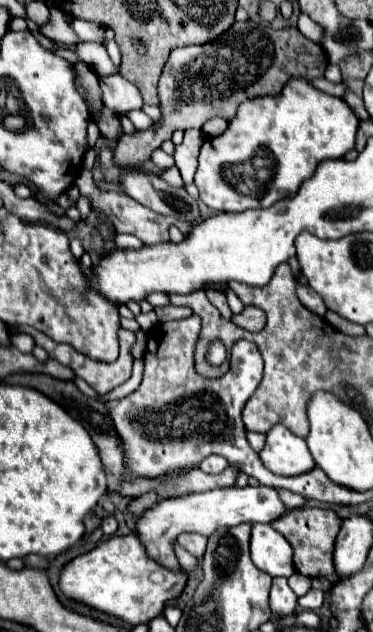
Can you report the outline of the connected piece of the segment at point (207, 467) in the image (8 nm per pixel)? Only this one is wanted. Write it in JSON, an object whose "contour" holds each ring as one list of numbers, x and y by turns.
{"contour":[[211,455,211,457,207,457,203,463,201,463,201,471,203,473,221,473,223,469,227,469,229,467,229,463,227,463,227,459,223,459,223,457,219,457,219,455]]}

